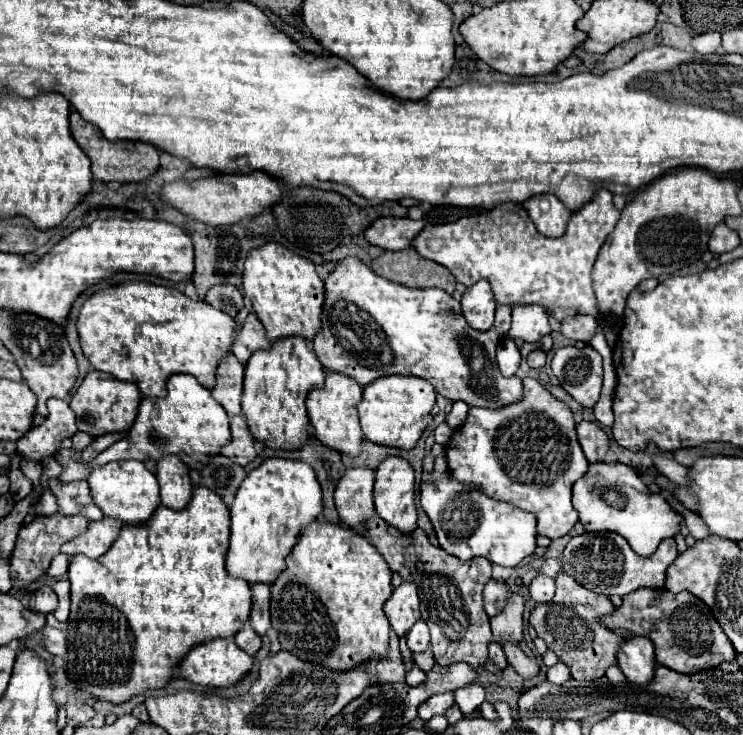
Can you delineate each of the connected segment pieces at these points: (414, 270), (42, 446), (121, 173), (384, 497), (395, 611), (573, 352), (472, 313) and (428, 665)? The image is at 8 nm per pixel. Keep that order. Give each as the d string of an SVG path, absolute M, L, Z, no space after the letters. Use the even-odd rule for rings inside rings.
M406 248L400 252L384 252L372 262L372 270L378 276L388 278L390 282L398 282L404 286L438 286L446 292L454 292L456 278L448 268L424 260L414 248Z
M50 398L48 400L48 416L40 426L34 426L18 440L20 456L42 460L48 454L56 454L60 450L60 440L70 438L76 428L76 416L66 400Z
M76 110L70 114L70 132L72 132L74 140L78 142L78 146L92 160L92 174L100 182L142 182L142 180L150 178L152 174L156 174L160 168L158 148L154 148L152 144L132 142L132 140L108 142L102 136L102 132L94 124L82 120L82 116Z
M386 456L378 470L374 482L374 506L376 514L384 518L388 524L398 526L400 532L412 532L416 528L418 512L416 512L416 482L412 466L400 456Z
M402 582L394 588L392 596L384 606L386 618L398 636L404 636L414 622L420 618L420 600L414 582Z
M558 348L552 358L552 372L560 386L582 406L592 408L602 390L602 358L592 348Z
M480 280L466 288L462 296L462 312L474 330L488 330L494 324L496 300L490 290L490 282Z
M430 650L424 653L412 653L412 657L425 673L429 672L435 664L433 654Z

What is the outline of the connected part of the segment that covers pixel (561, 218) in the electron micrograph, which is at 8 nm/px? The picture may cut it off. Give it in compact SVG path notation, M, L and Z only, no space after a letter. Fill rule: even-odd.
M538 194L524 202L530 218L540 234L558 238L566 232L566 222L570 218L570 210L554 196L554 194Z

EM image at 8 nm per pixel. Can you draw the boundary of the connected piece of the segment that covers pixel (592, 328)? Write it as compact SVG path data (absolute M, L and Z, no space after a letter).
M578 314L578 316L570 316L562 322L562 334L572 340L590 342L592 336L596 334L596 330L598 330L598 324L596 324L594 316Z

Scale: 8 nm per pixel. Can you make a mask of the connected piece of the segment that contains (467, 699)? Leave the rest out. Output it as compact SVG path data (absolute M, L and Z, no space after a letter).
M470 684L466 688L458 688L458 690L454 690L454 694L456 694L456 704L464 716L472 714L486 700L486 690L480 684Z

